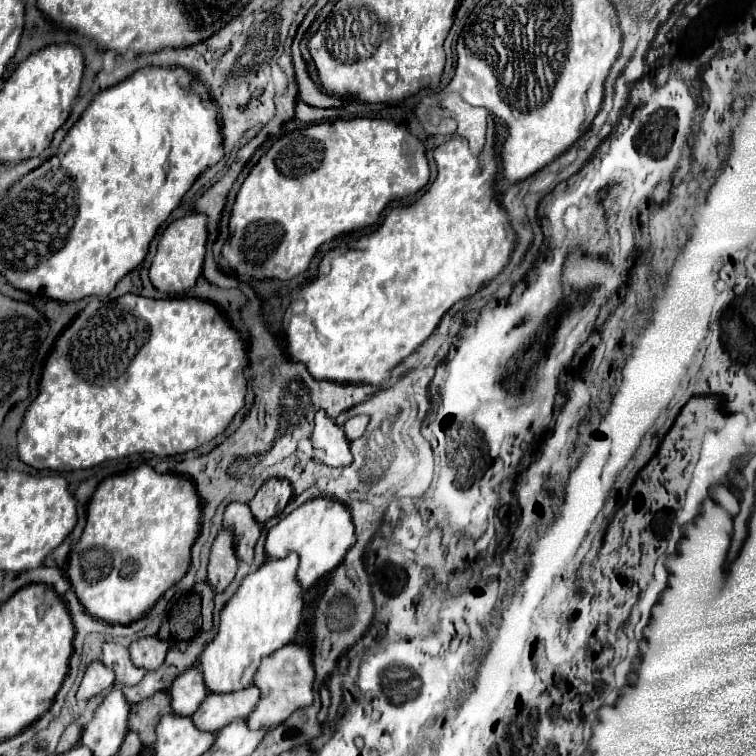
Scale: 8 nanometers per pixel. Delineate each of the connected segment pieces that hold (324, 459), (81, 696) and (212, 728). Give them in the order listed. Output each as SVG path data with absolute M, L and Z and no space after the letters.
M318 411L314 417L314 431L312 431L312 447L314 447L314 461L328 465L328 467L346 467L352 461L350 441L344 435L344 429L334 423L324 411Z
M92 661L84 673L84 679L80 683L80 689L76 693L78 701L86 701L100 693L102 689L108 689L114 685L114 671L106 669L102 661Z
M254 685L228 695L208 693L198 711L192 715L194 725L200 731L218 733L232 721L244 719L254 709L254 701L258 701L258 687Z

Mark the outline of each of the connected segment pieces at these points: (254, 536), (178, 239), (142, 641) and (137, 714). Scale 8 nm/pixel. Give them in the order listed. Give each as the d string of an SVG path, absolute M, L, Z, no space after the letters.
M228 503L224 513L224 525L234 527L238 559L250 563L250 559L254 559L254 543L260 537L260 523L254 519L248 503Z
M186 215L176 219L164 231L156 255L150 265L150 281L162 293L184 293L194 287L196 279L202 273L204 263L204 245L206 245L206 217L204 215Z
M140 637L130 645L130 655L136 667L144 669L158 669L168 653L170 641L164 641L160 637Z
M164 691L154 693L150 699L132 705L128 717L128 729L140 735L142 745L152 745L158 719L162 719L162 715L166 713L170 713L170 697Z

